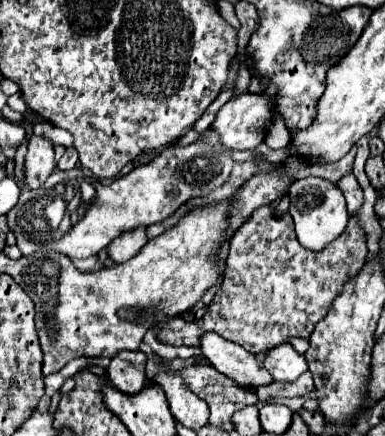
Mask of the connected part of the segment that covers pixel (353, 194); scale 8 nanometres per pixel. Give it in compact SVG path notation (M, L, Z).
M348 173L348 175L344 175L336 185L338 185L338 189L342 191L342 195L346 197L348 213L354 215L354 213L360 209L360 205L362 205L362 189L360 189L356 177L354 177L352 173Z

